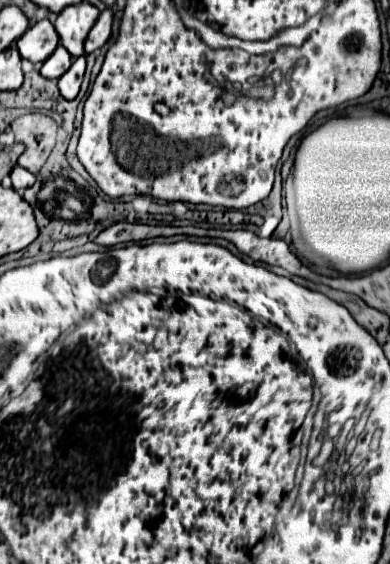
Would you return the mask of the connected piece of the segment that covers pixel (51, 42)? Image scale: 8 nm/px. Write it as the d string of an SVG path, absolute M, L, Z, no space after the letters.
M48 20L36 22L32 28L28 28L22 38L18 38L18 52L24 60L38 64L44 62L58 46L58 32Z

